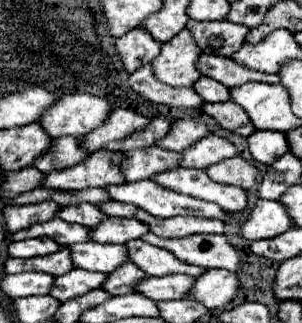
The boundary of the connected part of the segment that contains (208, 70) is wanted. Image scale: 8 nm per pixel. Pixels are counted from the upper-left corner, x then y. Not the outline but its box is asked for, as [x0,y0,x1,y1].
[197,53,279,87]

